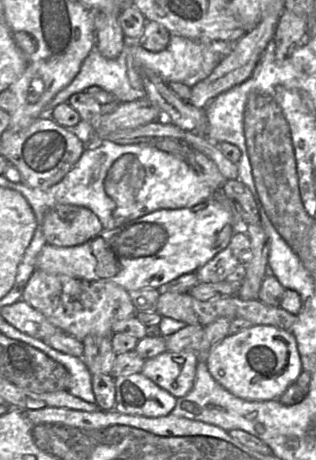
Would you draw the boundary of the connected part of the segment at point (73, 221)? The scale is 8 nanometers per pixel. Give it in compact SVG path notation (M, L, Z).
M60 204L44 216L43 234L48 244L57 247L81 245L103 230L97 215L77 205Z

